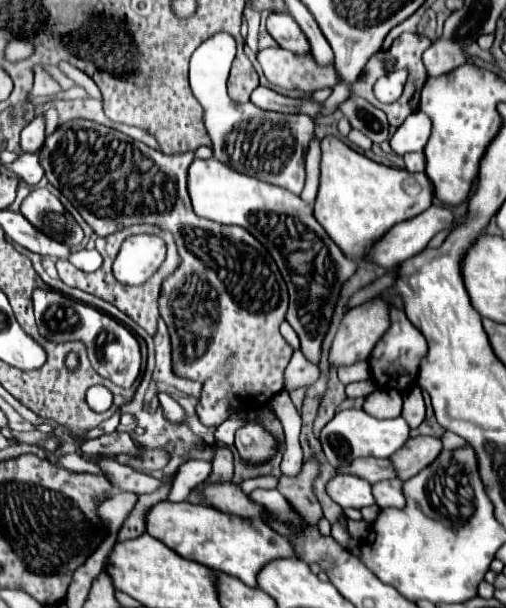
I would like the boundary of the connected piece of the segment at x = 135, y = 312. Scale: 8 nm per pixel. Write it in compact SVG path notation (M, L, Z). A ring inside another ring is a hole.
M136 224L136 226L128 226L128 228L120 230L120 232L114 232L114 234L106 236L106 238L98 238L98 240L96 240L96 248L100 250L100 254L102 254L102 258L104 258L104 264L102 264L100 270L88 274L88 272L78 270L76 266L72 266L72 264L66 262L66 260L58 260L60 280L62 280L62 282L68 282L68 286L72 286L72 288L80 288L80 290L84 290L84 292L88 292L88 294L92 294L92 296L98 296L98 298L102 298L102 300L114 304L120 312L124 312L126 316L130 316L138 326L142 326L150 336L154 336L154 334L156 334L156 328L158 328L158 320L160 320L158 296L160 296L160 290L162 290L162 282L180 266L180 256L178 256L178 250L176 250L174 236L172 236L170 232L166 232L166 230L160 230L158 226L152 226L152 224ZM136 232L152 232L154 236L160 236L160 238L166 242L166 246L168 246L168 254L166 254L164 264L162 264L144 284L140 284L140 286L126 286L126 284L120 284L120 282L112 276L112 260L116 258L116 252L120 250L122 240L126 240L128 236L132 236L132 234L136 234Z

